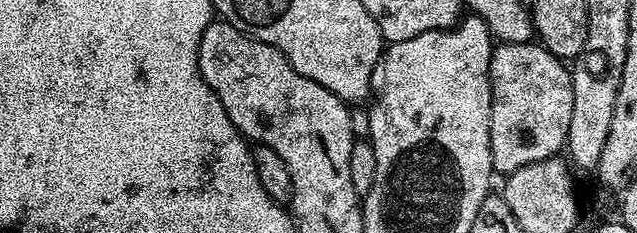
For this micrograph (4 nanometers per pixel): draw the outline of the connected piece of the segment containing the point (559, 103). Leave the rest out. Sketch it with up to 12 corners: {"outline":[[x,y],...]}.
{"outline":[[540,43],[495,44],[499,174],[565,150],[574,83]]}

